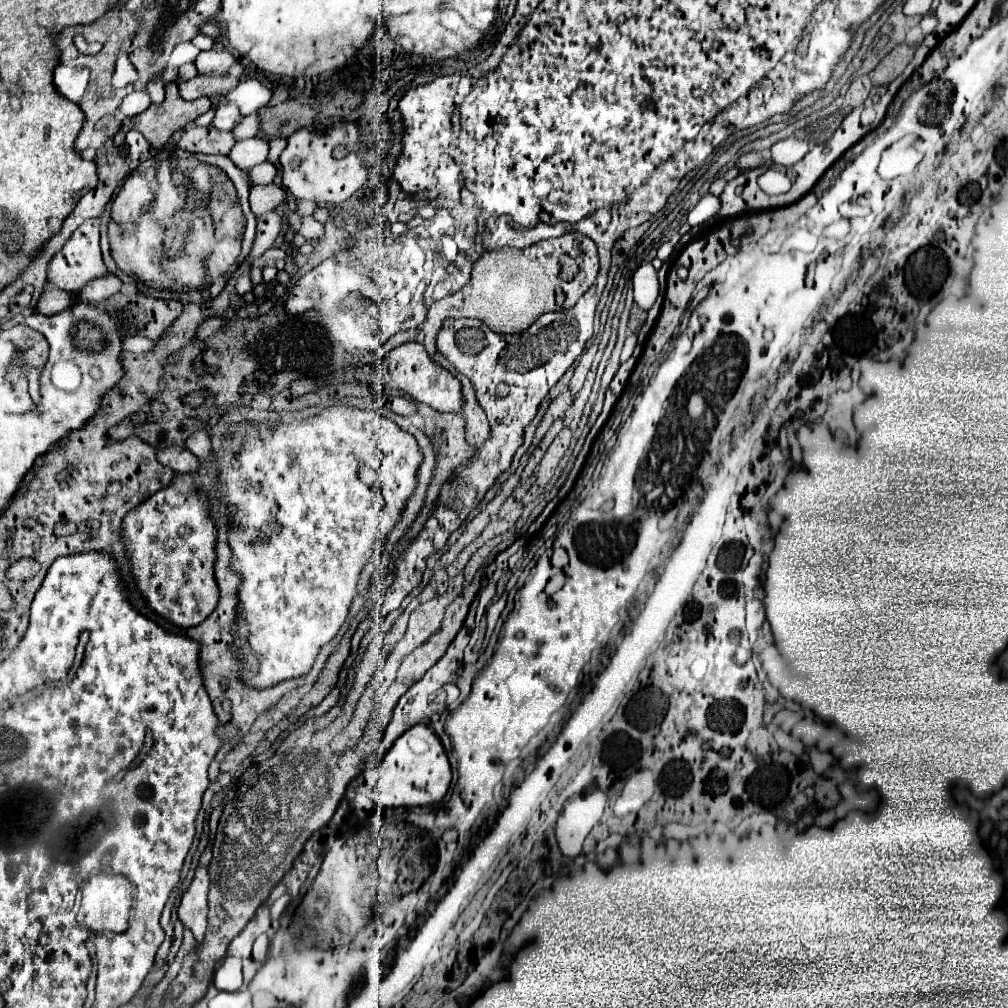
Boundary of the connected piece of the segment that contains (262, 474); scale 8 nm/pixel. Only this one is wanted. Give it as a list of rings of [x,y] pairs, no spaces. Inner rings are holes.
[[[332,406],[323,409],[319,414],[301,422],[293,422],[293,424],[257,424],[251,426],[247,434],[235,434],[231,440],[225,440],[225,448],[221,452],[221,470],[219,470],[219,480],[221,480],[221,490],[223,496],[229,504],[229,508],[235,508],[237,512],[233,512],[231,518],[231,530],[229,530],[229,546],[233,550],[233,562],[231,569],[243,576],[239,588],[239,606],[237,606],[237,624],[235,624],[235,642],[233,642],[233,650],[237,656],[241,656],[239,660],[243,662],[243,670],[239,674],[239,678],[243,682],[247,682],[253,688],[267,688],[273,686],[281,680],[289,680],[295,676],[303,676],[311,670],[313,660],[317,656],[323,644],[327,644],[337,630],[341,628],[341,624],[347,618],[349,606],[353,596],[357,594],[357,580],[359,580],[359,572],[361,568],[371,560],[373,556],[373,544],[377,538],[385,536],[395,522],[401,516],[403,504],[407,500],[409,494],[413,494],[415,490],[415,472],[417,466],[421,462],[421,454],[417,450],[417,442],[411,434],[403,432],[395,422],[377,416],[375,412],[369,410],[357,410],[357,408],[337,408]],[[259,512],[267,512],[267,516],[275,516],[275,524],[271,524],[271,532],[267,532],[267,536],[263,536],[263,540],[259,540],[259,536],[251,536],[251,532],[247,532],[247,524],[259,524]]]

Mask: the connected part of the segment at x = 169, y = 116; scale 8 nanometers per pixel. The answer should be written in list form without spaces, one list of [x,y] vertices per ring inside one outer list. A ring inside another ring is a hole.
[[[169,82],[167,88],[165,88],[165,100],[163,100],[161,104],[151,104],[145,112],[141,112],[141,114],[131,116],[130,118],[127,117],[123,120],[119,134],[114,138],[114,144],[116,146],[119,146],[120,144],[121,146],[124,145],[127,132],[135,128],[137,132],[141,132],[141,134],[149,140],[151,146],[155,146],[155,148],[163,148],[175,130],[185,128],[185,126],[191,124],[197,116],[205,114],[209,108],[211,108],[211,102],[209,102],[207,96],[201,96],[199,100],[187,102],[187,100],[183,100],[183,98],[179,96],[179,92],[177,92],[177,84],[175,84],[175,82]]]

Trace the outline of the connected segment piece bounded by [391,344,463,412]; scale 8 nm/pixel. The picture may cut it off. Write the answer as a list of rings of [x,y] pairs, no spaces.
[[[403,344],[403,346],[395,348],[391,354],[399,354],[399,372],[397,372],[399,390],[409,394],[413,400],[431,406],[437,412],[461,412],[463,396],[461,396],[459,380],[453,374],[449,374],[447,370],[433,364],[429,360],[425,348],[421,348],[419,344],[407,344],[407,346]]]

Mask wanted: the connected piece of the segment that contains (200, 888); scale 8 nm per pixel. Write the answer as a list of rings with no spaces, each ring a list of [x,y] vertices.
[[[197,868],[195,878],[189,890],[183,894],[179,904],[179,920],[193,932],[197,944],[203,942],[207,930],[207,892],[209,892],[209,874],[205,868]]]

